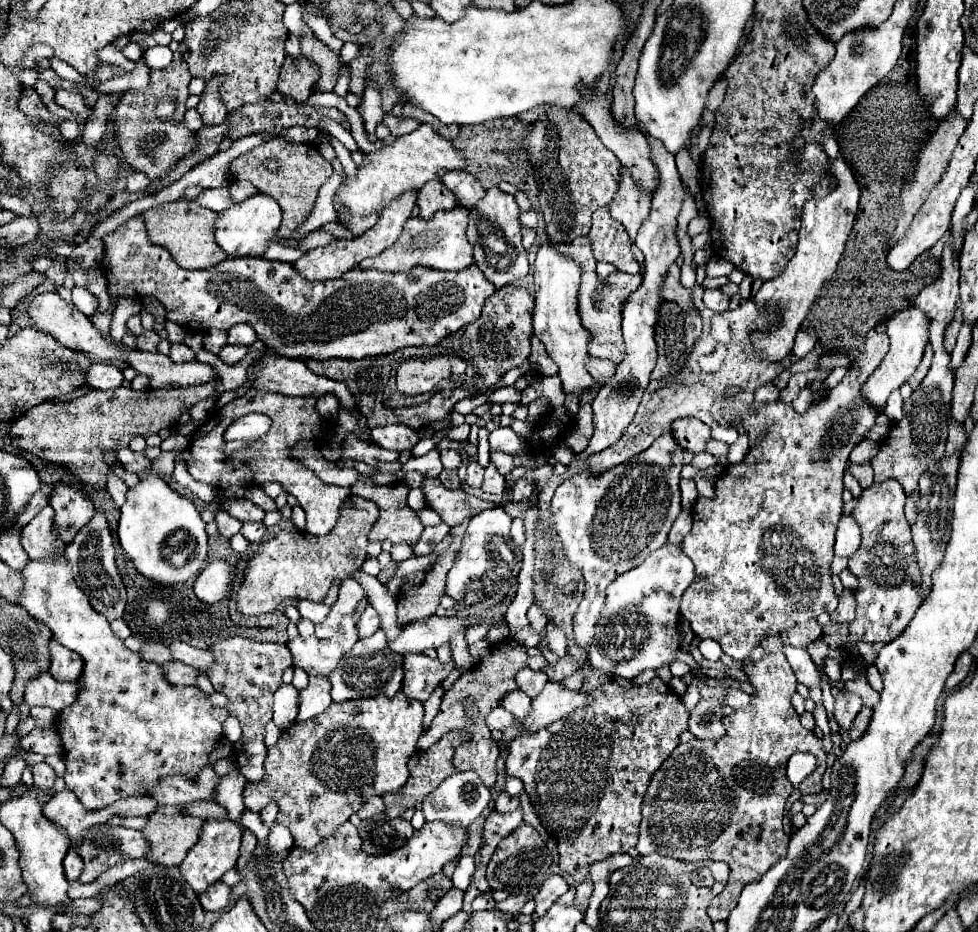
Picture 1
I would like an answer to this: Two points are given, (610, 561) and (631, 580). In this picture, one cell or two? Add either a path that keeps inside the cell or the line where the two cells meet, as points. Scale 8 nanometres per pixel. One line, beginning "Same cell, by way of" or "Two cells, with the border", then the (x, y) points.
Two cells, with the border (606, 595), (606, 589), (610, 586), (610, 583), (614, 582), (614, 579), (618, 578), (618, 575), (638, 567), (648, 558)

